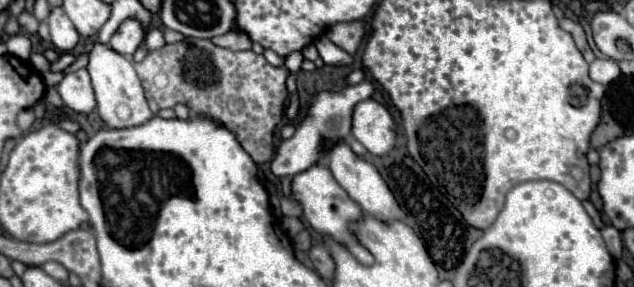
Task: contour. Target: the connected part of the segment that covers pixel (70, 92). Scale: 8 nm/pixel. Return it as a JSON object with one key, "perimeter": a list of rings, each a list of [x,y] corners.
{"perimeter":[[[85,68],[77,72],[69,72],[57,84],[57,92],[61,94],[63,104],[77,114],[89,114],[97,106],[93,88],[91,88],[91,80],[89,80],[89,72]]]}

